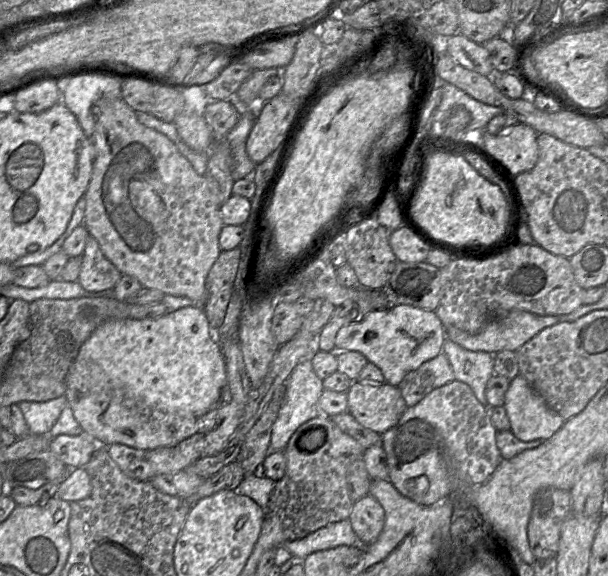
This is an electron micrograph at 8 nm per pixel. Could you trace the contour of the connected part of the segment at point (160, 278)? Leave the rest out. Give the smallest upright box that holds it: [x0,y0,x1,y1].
[84,97,224,307]

